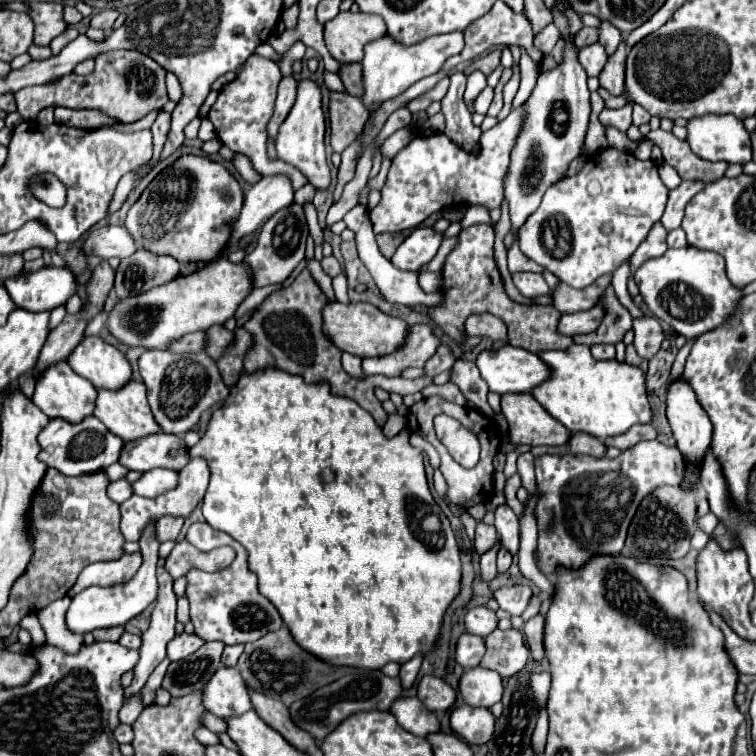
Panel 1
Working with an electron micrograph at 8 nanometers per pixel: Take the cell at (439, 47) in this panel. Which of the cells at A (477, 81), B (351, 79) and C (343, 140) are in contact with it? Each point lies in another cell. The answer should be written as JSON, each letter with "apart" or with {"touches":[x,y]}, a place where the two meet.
{"A":"apart","B":{"touches":[362,80]},"C":{"touches":[363,104]}}

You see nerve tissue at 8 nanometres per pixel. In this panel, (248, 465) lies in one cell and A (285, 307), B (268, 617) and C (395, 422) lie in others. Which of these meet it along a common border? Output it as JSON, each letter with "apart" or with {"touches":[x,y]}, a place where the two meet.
{"A":{"touches":[319,382]},"B":{"touches":[248,568]},"C":{"touches":[392,436]}}

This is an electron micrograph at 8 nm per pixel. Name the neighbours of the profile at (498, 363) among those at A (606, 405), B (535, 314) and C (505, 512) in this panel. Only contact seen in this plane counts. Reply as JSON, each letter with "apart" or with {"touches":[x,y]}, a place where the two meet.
{"A":{"touches":[547,377]},"B":{"touches":[522,347]},"C":"apart"}

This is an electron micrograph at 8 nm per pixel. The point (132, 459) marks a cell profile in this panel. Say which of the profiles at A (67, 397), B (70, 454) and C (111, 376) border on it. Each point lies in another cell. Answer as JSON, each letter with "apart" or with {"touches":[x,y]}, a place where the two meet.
{"A":"apart","B":{"touches":[120,452]},"C":"apart"}

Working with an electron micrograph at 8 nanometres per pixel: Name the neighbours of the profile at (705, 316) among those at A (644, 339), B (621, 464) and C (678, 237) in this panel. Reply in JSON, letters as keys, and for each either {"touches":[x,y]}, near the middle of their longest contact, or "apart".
{"A":{"touches":[657,319]},"B":"apart","C":{"touches":[677,248]}}

